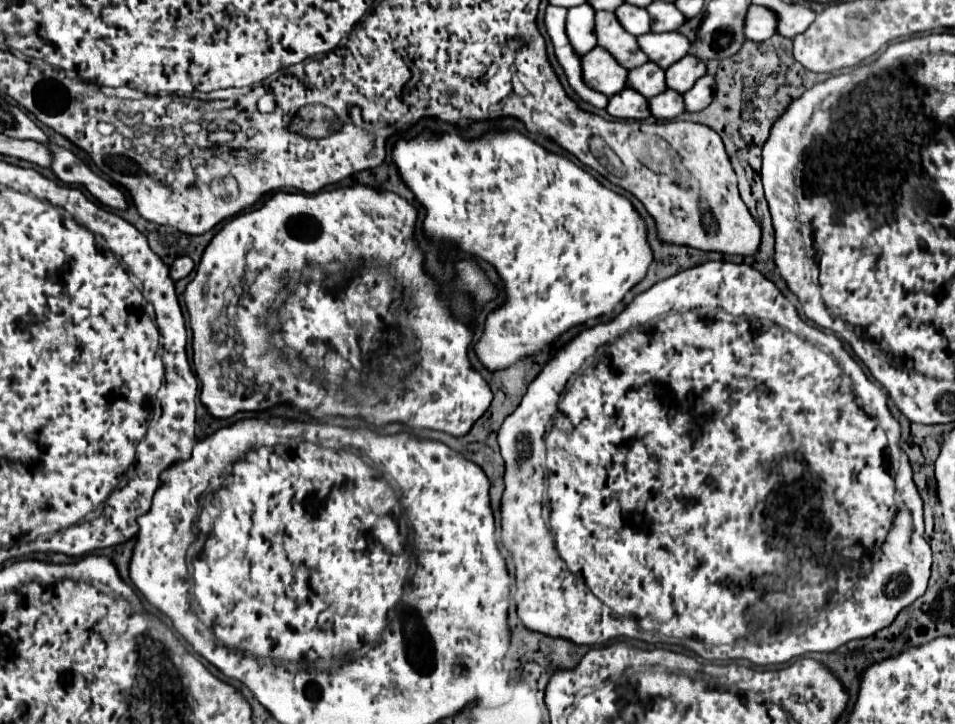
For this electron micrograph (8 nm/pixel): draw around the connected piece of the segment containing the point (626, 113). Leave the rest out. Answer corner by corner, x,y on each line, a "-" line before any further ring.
624,89
618,95
610,97
606,111
616,119
648,119
650,107
648,99
642,93
634,93
634,89

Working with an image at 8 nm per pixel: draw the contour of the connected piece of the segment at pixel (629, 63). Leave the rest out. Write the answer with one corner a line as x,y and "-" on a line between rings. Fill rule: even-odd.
596,13
596,37
598,45
608,49
626,69
634,69
648,61
648,57
642,55
642,49
638,49
638,39
630,37
630,33
618,23
616,13

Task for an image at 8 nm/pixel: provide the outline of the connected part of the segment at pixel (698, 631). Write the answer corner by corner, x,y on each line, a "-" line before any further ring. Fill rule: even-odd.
706,261
658,281
648,291
640,293
614,321
582,331
544,365
540,375
528,385
518,409
506,417
498,431
500,453
506,461
502,541
516,559
514,599
518,605
518,617
528,629
552,637
564,637
578,645
606,643
614,637
652,641
650,633
678,639
694,637
685,639
682,645
686,651
694,652
705,661
748,659
756,665
770,665
812,651
834,651
852,639
870,637
888,627
904,607
924,595
930,577
932,551
924,539
922,507
912,497
906,499
905,505
901,493
896,493
896,475
900,477
902,473
902,477
910,477
912,473
906,454
900,451
900,425
886,407
884,391
868,379
855,358
842,347
842,341
832,333
824,333
804,323
798,317
798,311
794,311
794,303
776,287
776,283
766,279
754,267
746,263
-
572,377
574,381
570,389
564,399
560,399
566,381
-
546,489
550,499
550,525
546,525
540,515
-
899,527
902,527
900,547
898,543
890,543
894,537
888,533
890,530
899,533

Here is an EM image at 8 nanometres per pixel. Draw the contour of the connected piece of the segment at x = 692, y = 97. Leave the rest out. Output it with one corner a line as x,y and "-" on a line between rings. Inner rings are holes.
704,75
704,77
700,77
700,79
694,83
694,87
684,93
686,111
690,111
690,113
706,109
712,99
714,99
714,75

